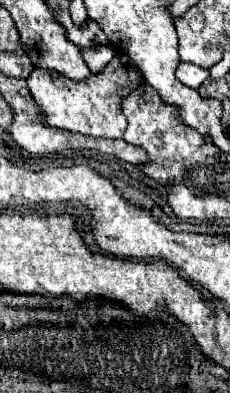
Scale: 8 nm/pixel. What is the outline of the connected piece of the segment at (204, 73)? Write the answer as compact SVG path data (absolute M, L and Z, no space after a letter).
M181 63L177 67L177 77L181 79L183 85L197 89L209 77L209 69L201 67L201 65L195 65L195 63Z

